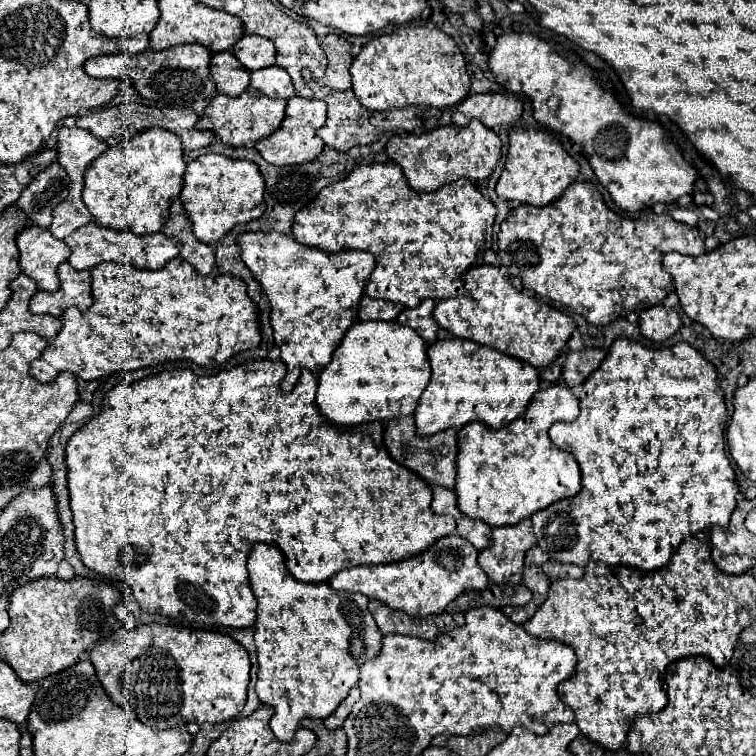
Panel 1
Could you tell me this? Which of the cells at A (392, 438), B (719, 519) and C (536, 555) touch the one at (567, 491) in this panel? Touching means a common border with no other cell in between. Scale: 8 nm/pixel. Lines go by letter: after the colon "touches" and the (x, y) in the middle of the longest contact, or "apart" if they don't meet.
A: touches (455, 459)
B: touches (567, 451)
C: apart

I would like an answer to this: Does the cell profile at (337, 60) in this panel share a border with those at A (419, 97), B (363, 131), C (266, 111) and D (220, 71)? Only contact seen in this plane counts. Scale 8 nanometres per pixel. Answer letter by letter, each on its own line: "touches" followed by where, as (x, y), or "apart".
A: touches (350, 73)
B: touches (338, 90)
C: apart
D: apart

